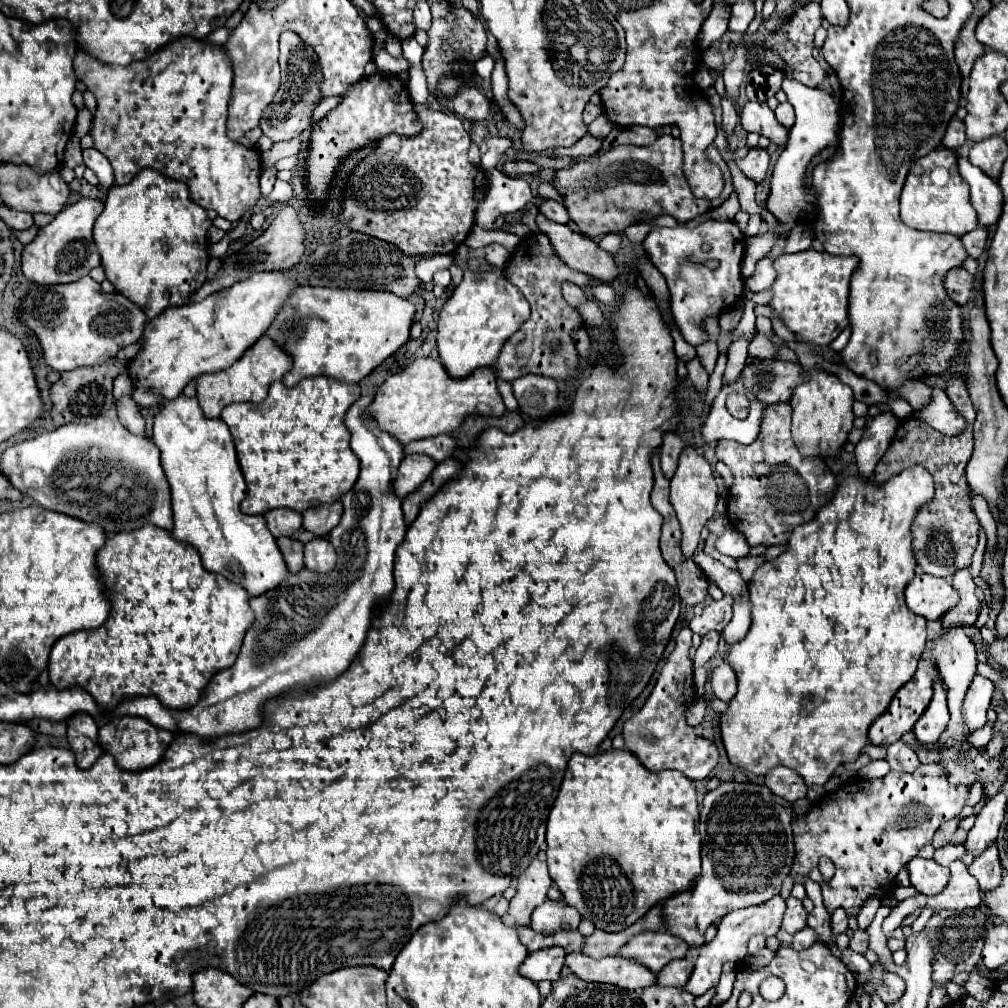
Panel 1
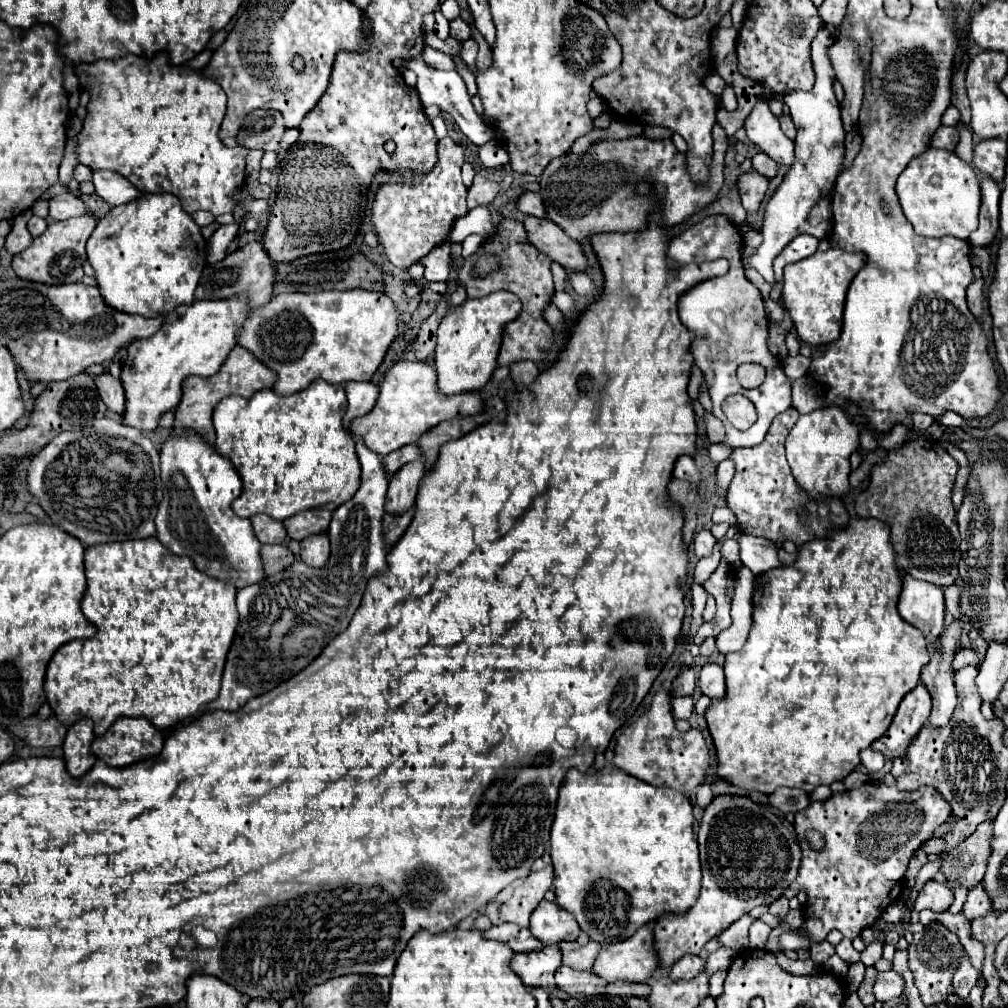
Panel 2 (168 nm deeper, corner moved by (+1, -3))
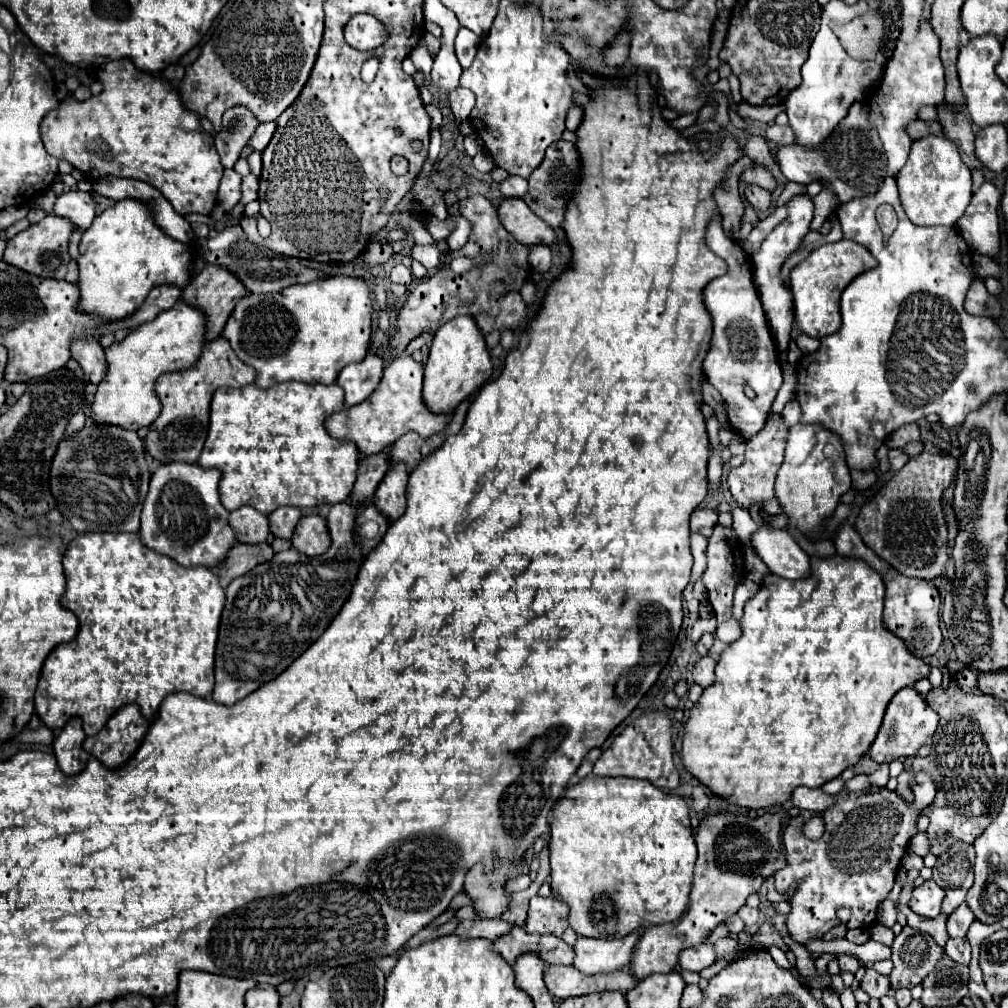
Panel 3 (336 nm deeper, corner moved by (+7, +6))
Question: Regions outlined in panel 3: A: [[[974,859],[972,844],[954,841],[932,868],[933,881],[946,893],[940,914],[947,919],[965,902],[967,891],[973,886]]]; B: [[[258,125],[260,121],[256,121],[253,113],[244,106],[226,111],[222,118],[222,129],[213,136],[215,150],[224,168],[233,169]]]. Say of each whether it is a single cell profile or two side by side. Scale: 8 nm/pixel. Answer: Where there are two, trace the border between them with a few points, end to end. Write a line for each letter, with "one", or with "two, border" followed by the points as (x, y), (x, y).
A: one
B: one

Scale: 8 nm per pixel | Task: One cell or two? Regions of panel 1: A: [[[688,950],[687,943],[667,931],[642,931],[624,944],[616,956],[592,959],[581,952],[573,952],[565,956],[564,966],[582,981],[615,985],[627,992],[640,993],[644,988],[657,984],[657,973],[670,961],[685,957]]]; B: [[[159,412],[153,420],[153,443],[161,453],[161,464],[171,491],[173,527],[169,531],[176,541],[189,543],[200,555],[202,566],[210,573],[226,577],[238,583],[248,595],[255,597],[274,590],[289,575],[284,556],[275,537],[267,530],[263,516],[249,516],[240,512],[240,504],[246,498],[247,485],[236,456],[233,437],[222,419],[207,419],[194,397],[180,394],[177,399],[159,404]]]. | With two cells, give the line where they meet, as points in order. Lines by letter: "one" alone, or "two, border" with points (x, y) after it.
A: two, border (616, 956), (628, 960), (632, 959), (656, 974)
B: one

